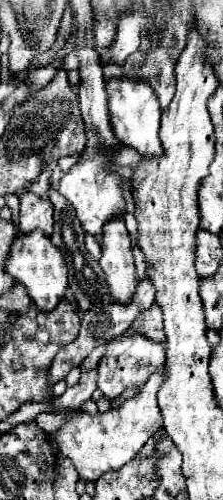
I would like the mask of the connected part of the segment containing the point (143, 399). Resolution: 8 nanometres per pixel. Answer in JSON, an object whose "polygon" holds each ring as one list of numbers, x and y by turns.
{"polygon":[[167,367,153,373,145,383,143,391,139,391,133,399,125,401,119,409,109,409,97,415,89,413,75,415,65,427,61,427,53,435,51,445,55,447,55,453,61,457,69,457,75,469,79,471,79,477,85,481,95,481,105,471,115,471,123,467,139,453,145,441,163,427,163,417,157,407,157,391,165,381,167,381]]}

